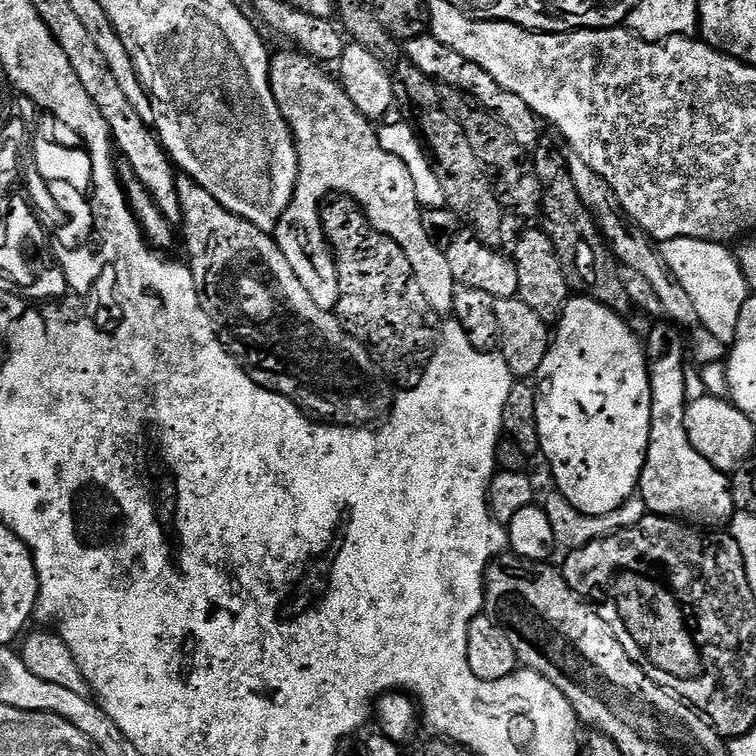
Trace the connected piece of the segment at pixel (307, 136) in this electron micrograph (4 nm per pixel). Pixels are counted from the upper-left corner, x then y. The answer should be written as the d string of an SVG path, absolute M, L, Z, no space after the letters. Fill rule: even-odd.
M299 50L280 52L271 57L268 69L278 110L292 131L298 154L296 194L282 214L274 233L276 245L286 254L286 262L302 278L302 286L310 290L322 310L332 312L340 298L336 277L336 258L332 245L324 237L320 210L326 198L343 194L364 209L369 221L386 234L410 258L410 266L426 294L433 313L451 313L454 306L456 279L450 270L445 249L430 242L422 230L422 207L446 206L442 184L415 128L407 121L383 123L376 137L373 121L367 120L350 102L335 75L327 76L321 65ZM401 160L408 164L408 168ZM421 203L421 204L420 204Z

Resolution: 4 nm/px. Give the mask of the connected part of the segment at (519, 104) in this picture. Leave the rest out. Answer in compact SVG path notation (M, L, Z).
M430 34L407 41L406 51L410 62L414 62L414 66L418 66L418 70L422 70L422 74L426 74L441 85L449 84L452 88L461 88L466 95L473 96L477 100L475 103L481 109L492 111L494 116L500 119L507 130L510 130L510 133L517 139L518 146L525 150L532 150L540 143L542 139L540 117L534 110L530 110L530 106L526 106L526 102L522 102L522 98L518 98L518 94L510 94L510 90L498 86L498 82L494 78L490 78L490 74L486 74L486 70L482 70L482 66L462 58L462 54L458 54L458 50L450 50L450 46L442 46L442 42L438 42L438 38L434 38Z

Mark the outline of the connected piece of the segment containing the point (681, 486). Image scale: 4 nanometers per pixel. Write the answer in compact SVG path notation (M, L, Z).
M663 323L649 334L648 340L646 336L652 413L648 461L640 475L638 495L646 502L649 513L683 518L696 526L724 526L734 515L730 480L690 446L686 434L686 340L680 337L681 329L677 325Z

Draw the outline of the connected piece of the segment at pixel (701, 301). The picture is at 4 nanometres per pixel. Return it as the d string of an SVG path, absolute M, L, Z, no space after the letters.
M670 238L659 245L664 265L678 282L682 282L686 294L690 294L690 302L694 302L699 327L710 330L717 338L722 338L724 344L731 346L736 341L738 318L748 300L750 289L740 269L737 253L728 248L731 247L698 238Z

